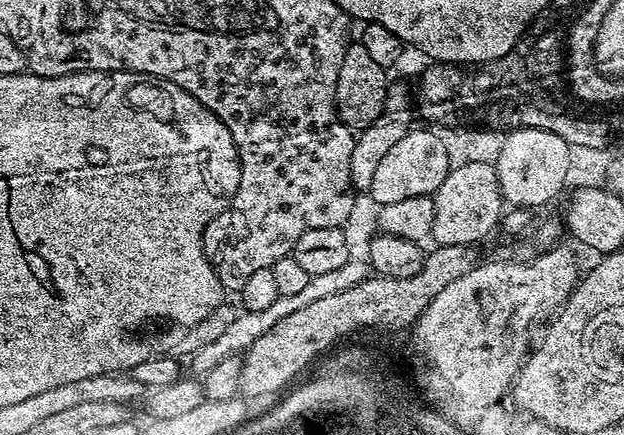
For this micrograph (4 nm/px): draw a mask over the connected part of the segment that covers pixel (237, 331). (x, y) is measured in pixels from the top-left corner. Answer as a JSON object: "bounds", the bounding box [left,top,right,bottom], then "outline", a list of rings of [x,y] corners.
{"bounds":[190,256,373,376],"outline":[[[352,256],[349,257],[346,264],[340,265],[339,268],[334,268],[330,272],[318,272],[311,275],[306,287],[302,288],[297,295],[280,296],[268,308],[264,308],[262,312],[243,311],[239,313],[232,324],[230,324],[228,330],[216,342],[205,346],[205,348],[200,349],[191,357],[190,363],[192,363],[194,370],[192,372],[200,376],[207,374],[224,358],[234,354],[245,353],[255,340],[258,340],[259,337],[264,336],[266,332],[274,328],[279,320],[285,319],[286,316],[290,316],[293,312],[298,312],[301,308],[306,308],[307,305],[312,304],[315,300],[322,300],[325,296],[334,296],[338,292],[346,292],[346,288],[354,288],[354,284],[362,284],[366,279],[373,277],[373,274],[372,265],[367,257],[356,258],[356,256]]]}

